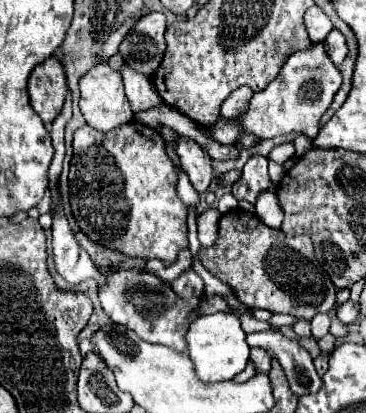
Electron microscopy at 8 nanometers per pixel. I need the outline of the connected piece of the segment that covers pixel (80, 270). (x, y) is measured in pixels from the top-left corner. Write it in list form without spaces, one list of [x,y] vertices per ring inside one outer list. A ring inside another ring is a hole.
[[[57,203],[57,209],[53,211],[53,255],[59,275],[65,279],[71,279],[73,283],[79,283],[83,279],[95,277],[97,269],[93,261],[89,259],[87,251],[77,243],[73,229],[69,227],[69,221],[63,213],[63,203]]]

